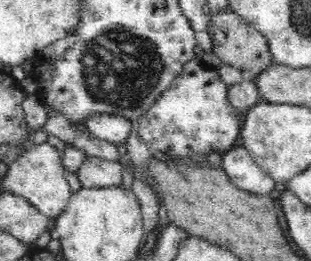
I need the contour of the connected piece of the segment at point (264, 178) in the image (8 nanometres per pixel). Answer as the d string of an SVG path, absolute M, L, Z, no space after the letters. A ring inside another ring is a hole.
M238 144L222 157L222 168L239 189L253 195L273 196L275 180L254 160L243 145Z

